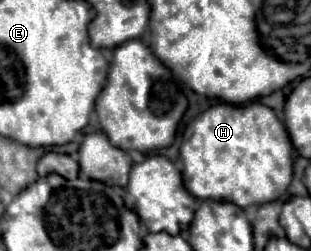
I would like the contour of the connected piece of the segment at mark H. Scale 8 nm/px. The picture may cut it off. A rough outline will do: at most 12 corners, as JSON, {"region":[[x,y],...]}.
{"region":[[216,104],[188,125],[183,183],[240,208],[280,198],[292,144],[272,108]]}

